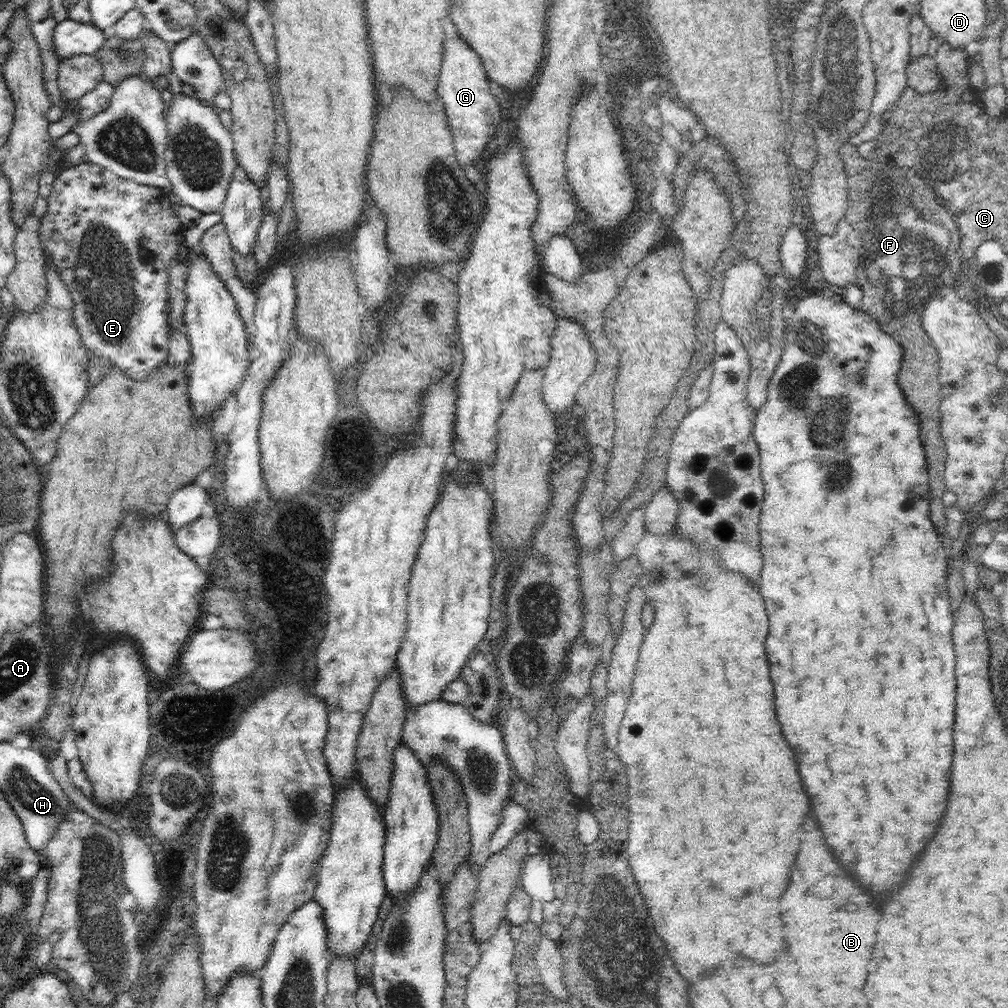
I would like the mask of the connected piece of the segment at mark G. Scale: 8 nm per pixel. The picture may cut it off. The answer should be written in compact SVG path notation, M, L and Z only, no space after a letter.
M462 35L454 41L444 39L444 54L438 76L437 94L445 105L448 125L455 143L455 154L459 166L466 170L468 164L482 162L482 153L488 141L494 136L500 123L500 106L490 89L486 69L478 53L464 42Z

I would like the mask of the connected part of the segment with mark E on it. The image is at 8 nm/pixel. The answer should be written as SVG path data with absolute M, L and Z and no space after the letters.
M85 160L76 166L59 169L53 188L47 199L47 214L41 220L40 244L42 245L45 257L54 263L58 269L62 281L66 283L73 302L74 325L80 333L84 346L89 350L90 356L97 356L99 359L109 361L122 371L128 373L134 380L144 381L154 375L154 370L166 363L169 355L168 339L170 338L170 296L168 296L168 267L172 259L178 258L178 249L184 244L184 228L181 226L178 216L172 210L168 192L160 187L137 183L132 179L123 179L106 168Z

